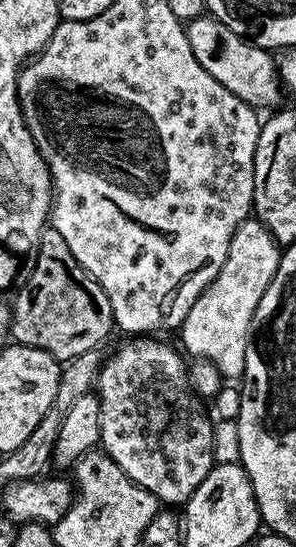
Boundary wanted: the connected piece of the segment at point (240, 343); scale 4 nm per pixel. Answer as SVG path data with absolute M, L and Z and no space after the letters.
M248 217L233 235L229 243L229 257L221 265L214 281L193 301L193 309L185 317L181 334L182 350L199 361L210 361L224 380L238 380L245 369L245 349L251 336L251 322L265 289L273 281L279 268L280 244L265 229L265 225L254 217Z

